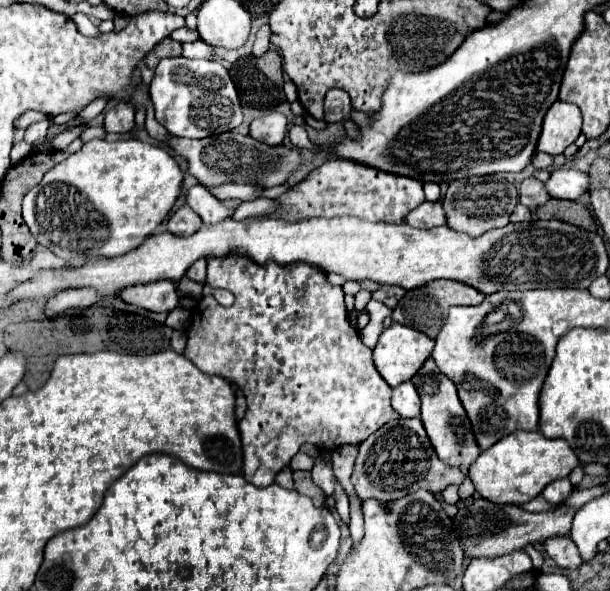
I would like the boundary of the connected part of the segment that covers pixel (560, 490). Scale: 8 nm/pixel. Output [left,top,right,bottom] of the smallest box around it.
[542,479,572,505]

